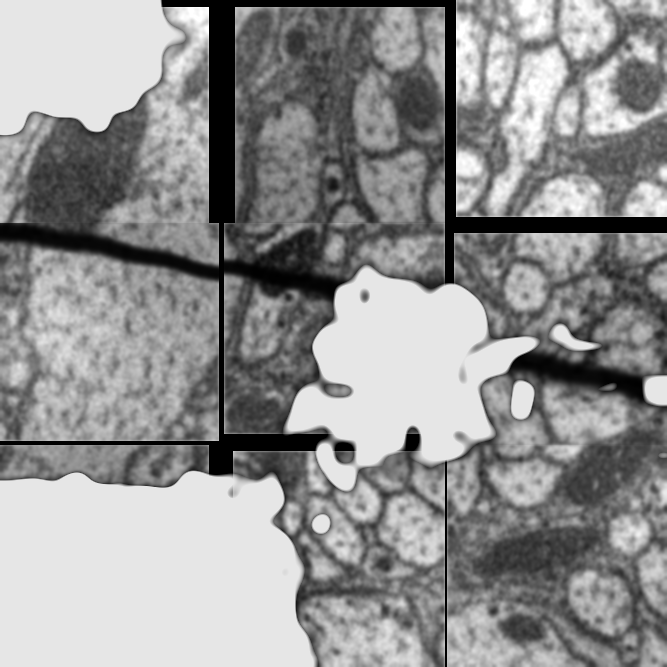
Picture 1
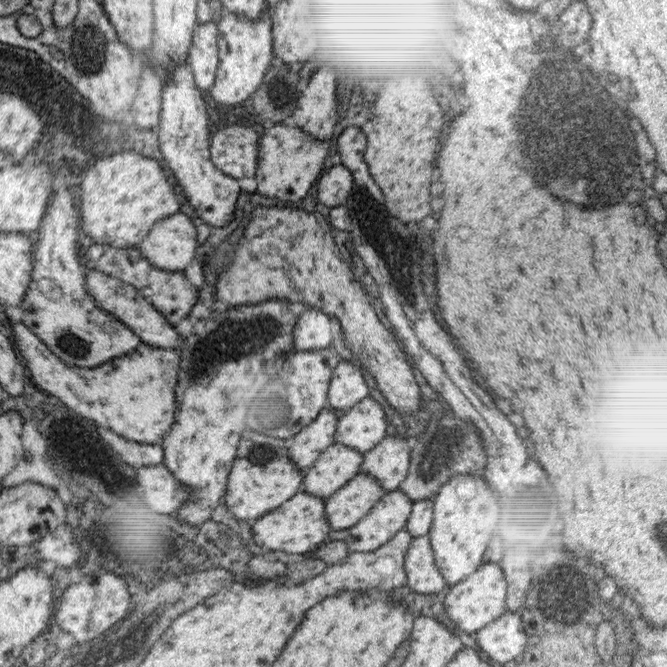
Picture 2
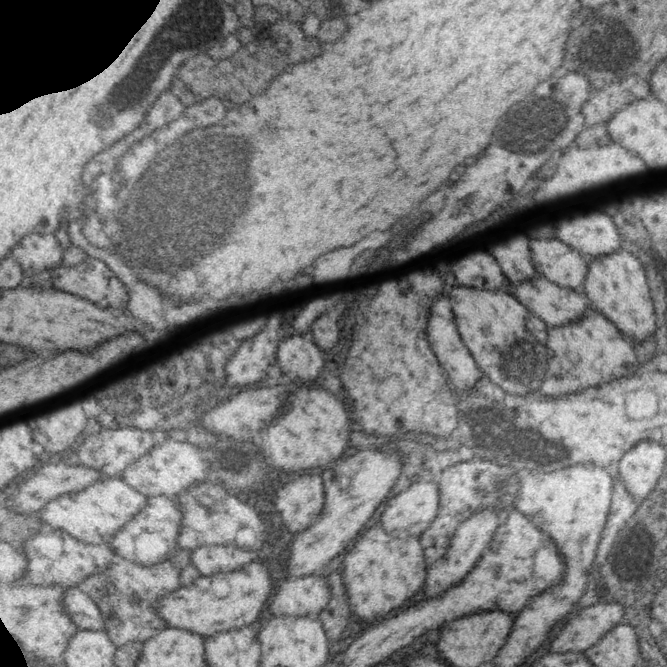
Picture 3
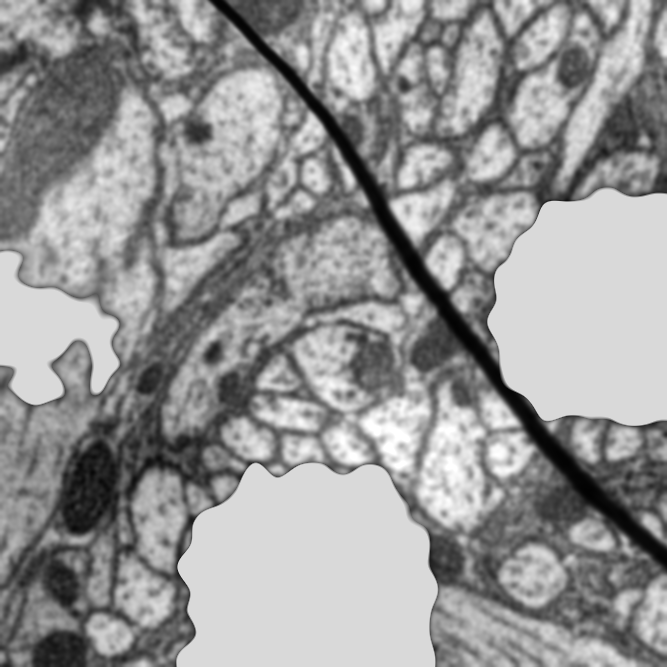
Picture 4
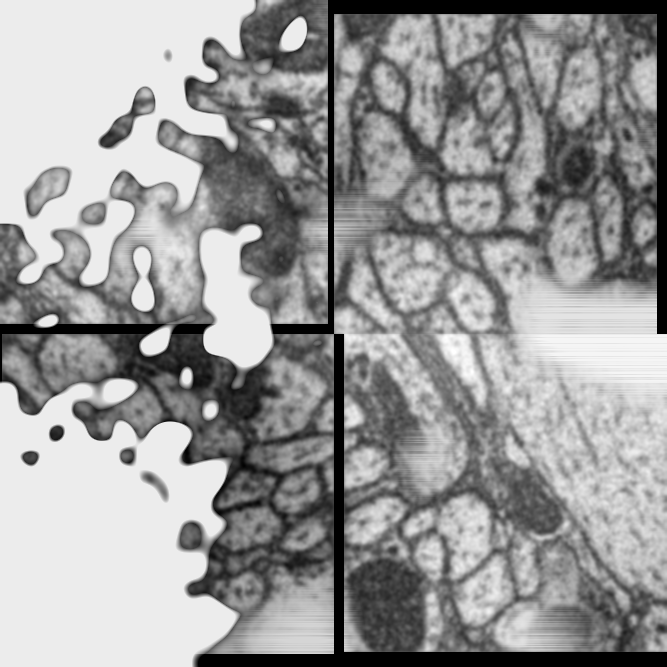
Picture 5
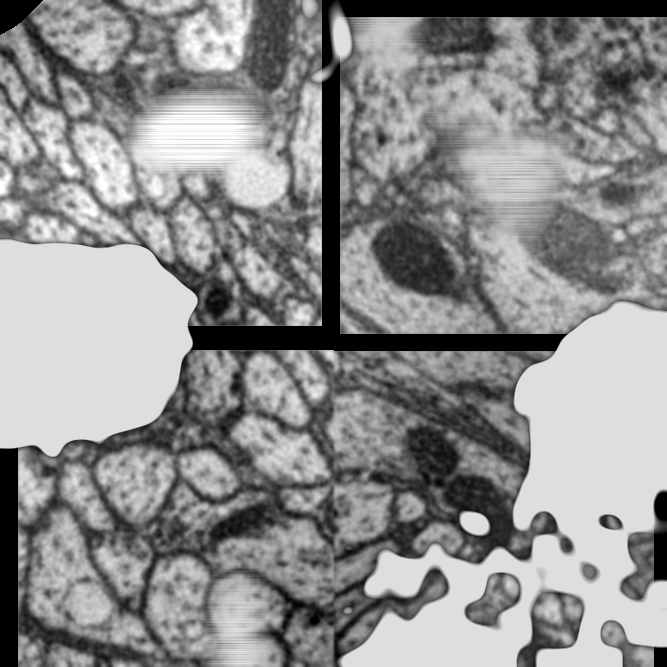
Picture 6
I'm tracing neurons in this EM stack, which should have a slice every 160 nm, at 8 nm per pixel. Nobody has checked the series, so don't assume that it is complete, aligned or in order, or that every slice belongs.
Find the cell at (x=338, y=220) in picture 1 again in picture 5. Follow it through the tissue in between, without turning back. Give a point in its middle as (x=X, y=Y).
(x=645, y=225)

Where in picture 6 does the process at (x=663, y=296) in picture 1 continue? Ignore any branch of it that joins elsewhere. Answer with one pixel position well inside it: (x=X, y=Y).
(x=126, y=560)

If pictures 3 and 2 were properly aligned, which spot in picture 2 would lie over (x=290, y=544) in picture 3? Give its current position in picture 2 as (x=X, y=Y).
(x=192, y=131)

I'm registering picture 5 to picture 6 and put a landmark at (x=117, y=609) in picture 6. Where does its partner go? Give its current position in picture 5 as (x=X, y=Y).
(x=17, y=356)

